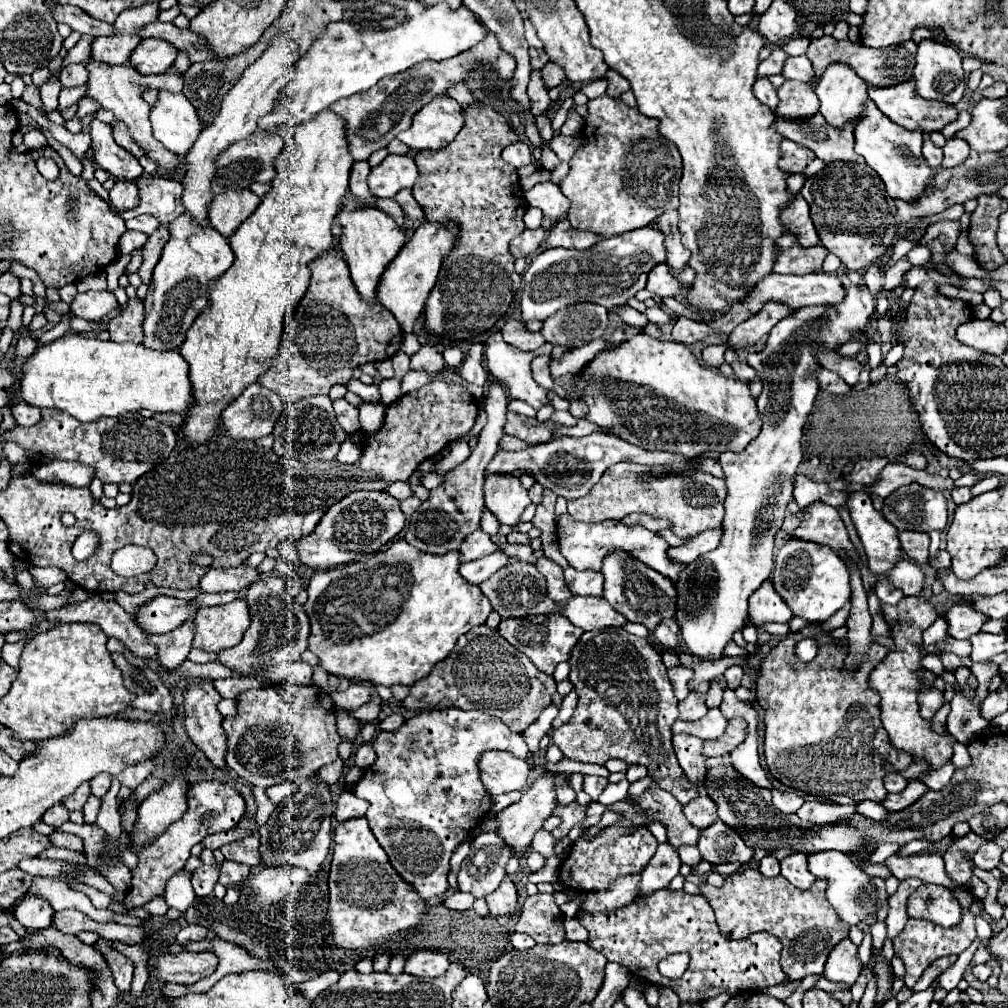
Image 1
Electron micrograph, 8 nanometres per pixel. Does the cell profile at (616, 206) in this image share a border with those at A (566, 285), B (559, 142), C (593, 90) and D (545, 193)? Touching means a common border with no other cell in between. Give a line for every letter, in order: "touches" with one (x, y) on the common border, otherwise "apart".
A: touches (627, 231)
B: touches (577, 148)
C: touches (596, 97)
D: touches (567, 197)

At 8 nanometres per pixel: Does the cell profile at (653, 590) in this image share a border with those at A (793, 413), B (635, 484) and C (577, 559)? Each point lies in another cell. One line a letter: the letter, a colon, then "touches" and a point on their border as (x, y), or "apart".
A: touches (676, 600)
B: apart
C: touches (638, 562)

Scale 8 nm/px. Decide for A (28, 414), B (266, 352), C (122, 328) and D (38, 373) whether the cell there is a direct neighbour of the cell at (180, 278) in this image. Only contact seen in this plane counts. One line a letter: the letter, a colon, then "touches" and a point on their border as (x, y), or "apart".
A: apart
B: touches (207, 291)
C: touches (143, 321)
D: touches (158, 349)

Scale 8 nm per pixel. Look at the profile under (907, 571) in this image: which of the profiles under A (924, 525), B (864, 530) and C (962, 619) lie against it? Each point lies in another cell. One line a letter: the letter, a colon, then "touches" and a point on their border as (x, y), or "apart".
A: apart
B: touches (893, 566)
C: apart

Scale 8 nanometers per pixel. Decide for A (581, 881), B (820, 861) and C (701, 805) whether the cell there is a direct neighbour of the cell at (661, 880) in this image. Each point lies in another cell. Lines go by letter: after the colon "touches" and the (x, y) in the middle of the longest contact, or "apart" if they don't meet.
A: touches (650, 859)
B: apart
C: apart

